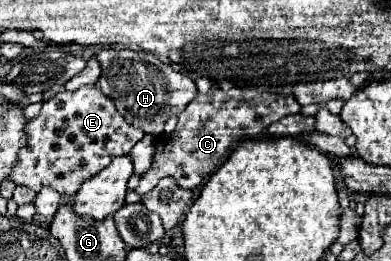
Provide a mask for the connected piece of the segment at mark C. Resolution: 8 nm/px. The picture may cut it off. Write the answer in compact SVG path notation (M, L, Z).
M212 87L206 95L196 95L192 103L178 115L178 125L172 133L160 135L156 141L156 153L152 167L142 175L140 185L134 189L138 195L148 193L156 187L156 183L172 175L178 185L184 189L194 189L202 185L202 179L210 177L210 173L226 161L230 149L236 147L238 141L246 137L254 137L264 131L270 123L290 115L300 113L300 103L296 103L294 95L278 95L268 87L243 88L232 87L227 91L220 87Z

